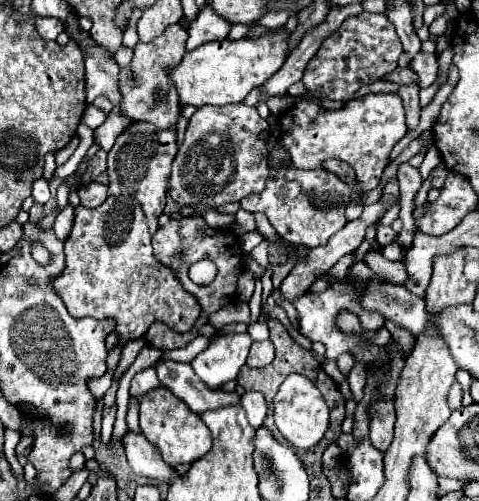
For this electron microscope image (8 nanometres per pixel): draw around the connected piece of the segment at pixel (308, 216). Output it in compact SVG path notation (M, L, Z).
M280 141L274 143L268 161L274 169L274 177L268 179L264 191L244 197L240 205L246 211L264 213L270 225L276 229L276 233L292 245L308 245L308 247L326 245L328 239L348 223L346 207L352 203L352 191L360 189L360 183L358 181L346 183L326 169L314 169L314 171L294 169L288 163L290 161L288 151L282 149Z

